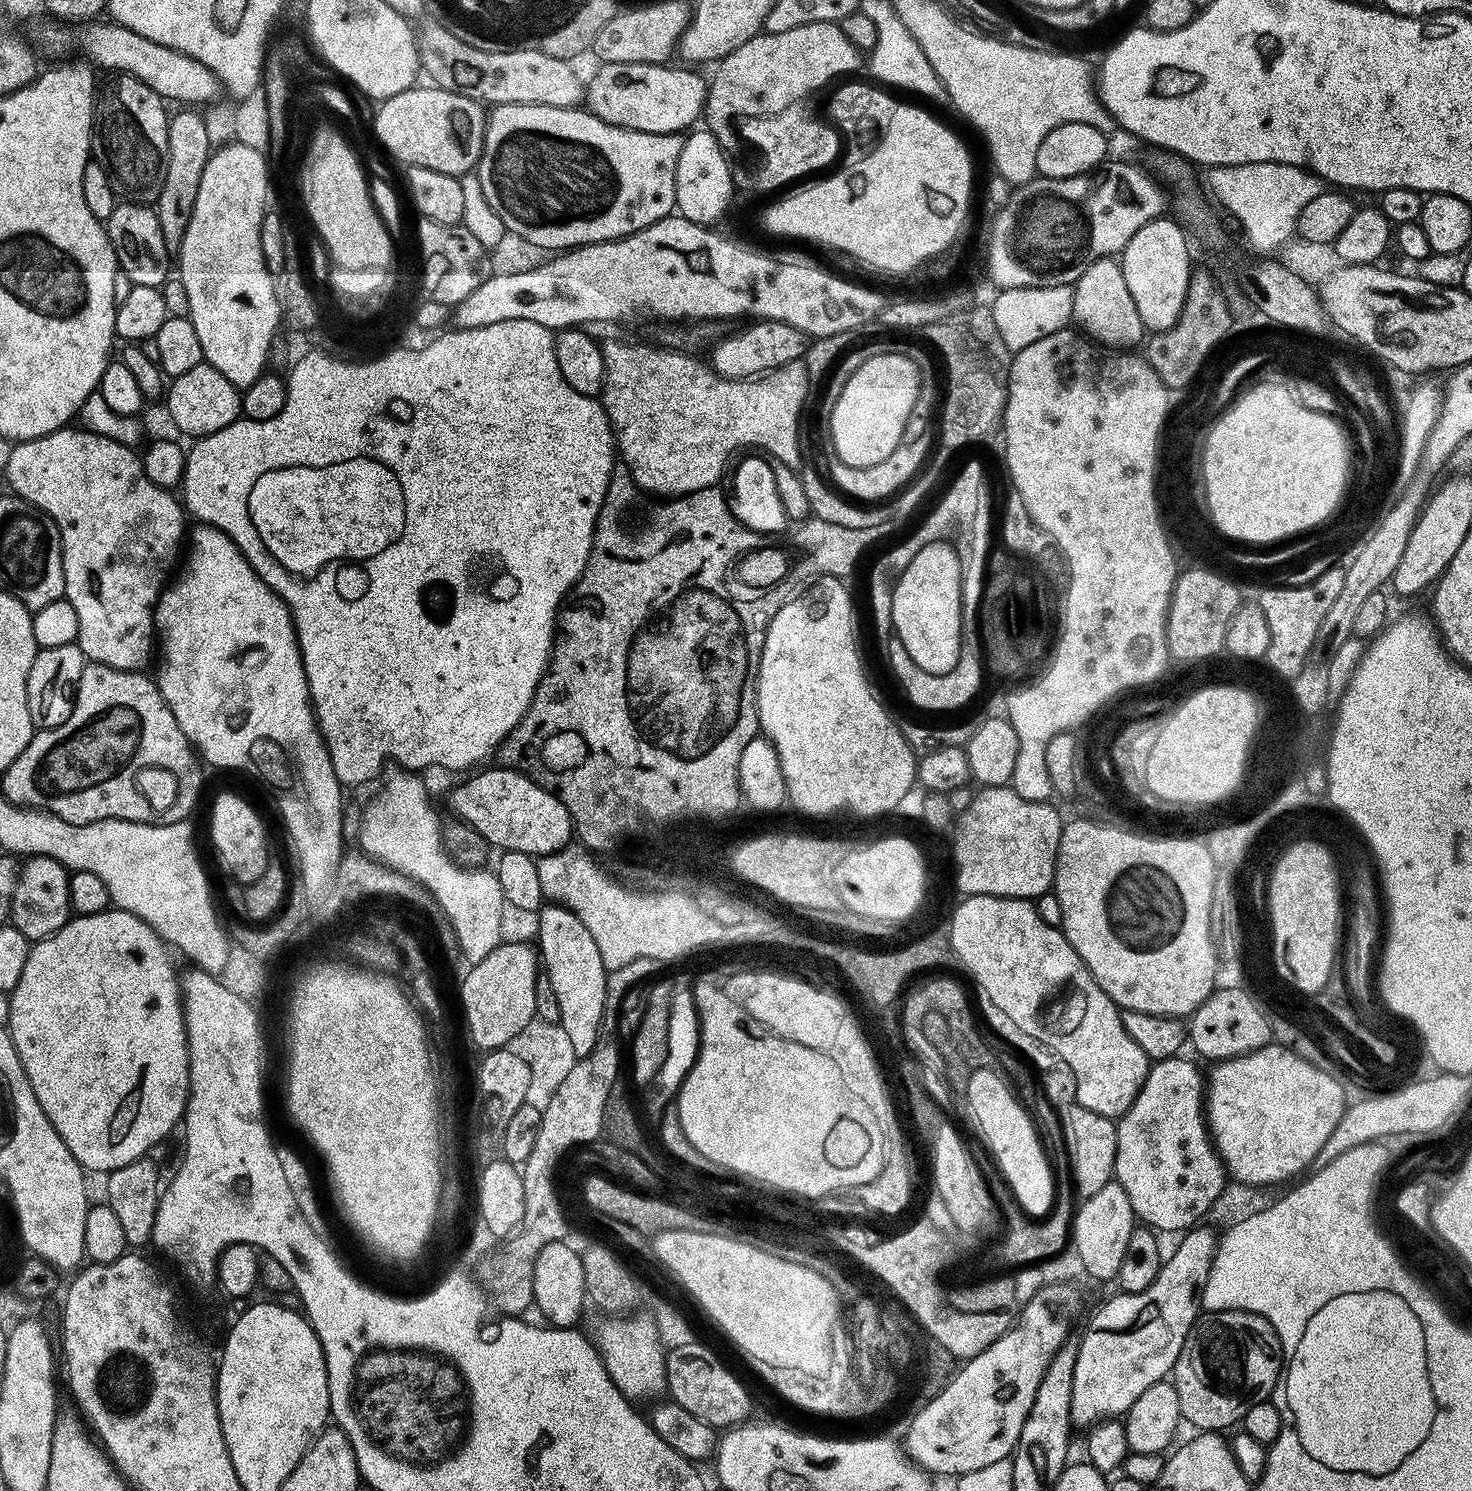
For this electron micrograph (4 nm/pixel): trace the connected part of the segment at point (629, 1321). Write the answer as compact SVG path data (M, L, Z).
M634 1314L613 1315L605 1319L606 1322L597 1330L595 1339L606 1370L612 1375L614 1386L618 1386L620 1393L633 1402L651 1401L663 1397L668 1386L664 1369L665 1353L653 1317L648 1314L632 1315Z

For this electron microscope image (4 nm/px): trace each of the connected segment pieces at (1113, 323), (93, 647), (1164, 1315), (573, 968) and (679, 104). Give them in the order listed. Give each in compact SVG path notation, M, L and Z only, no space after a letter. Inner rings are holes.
M1104 257L1092 262L1072 289L1073 321L1089 339L1110 350L1130 350L1143 341L1146 329L1117 259Z
M65 426L57 432L51 432L45 436L39 436L33 440L21 440L13 443L10 450L9 461L2 469L2 475L8 479L8 484L15 495L21 496L27 504L33 504L40 508L56 523L56 529L60 531L60 545L62 546L62 566L64 567L64 594L74 606L74 614L78 614L78 634L76 643L84 652L85 657L91 663L105 664L118 670L127 672L139 672L145 666L144 663L152 656L154 652L154 617L156 614L156 602L160 598L160 593L164 591L169 583L170 575L168 571L176 564L176 555L180 552L180 539L185 539L186 528L184 532L184 516L186 509L179 499L176 500L171 495L169 489L162 488L152 481L144 469L144 461L139 455L135 456L133 449L124 445L120 441L111 440L108 437L102 437L92 431L87 431L80 426Z
M1204 1227L1189 1228L1179 1237L1176 1253L1161 1263L1160 1272L1149 1288L1141 1292L1121 1291L1120 1296L1110 1297L1093 1314L1084 1337L1078 1342L1077 1361L1074 1363L1070 1416L1077 1429L1088 1430L1103 1421L1123 1417L1150 1386L1163 1381L1168 1376L1167 1372L1176 1368L1184 1340L1198 1319L1198 1293L1204 1287L1218 1243L1217 1233Z
M546 904L539 912L538 950L561 1010L560 1024L569 1035L577 1059L585 1057L598 1042L607 995L608 970L590 930L563 905Z
M642 62L600 64L592 81L589 79L586 84L587 111L593 112L602 122L635 132L680 134L691 129L695 125L692 123L701 119L708 97L708 85L705 77L691 72L691 67L672 67Z

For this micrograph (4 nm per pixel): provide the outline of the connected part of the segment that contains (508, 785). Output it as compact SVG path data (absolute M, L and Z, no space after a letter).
M507 766L481 769L480 774L458 785L448 796L451 810L491 846L501 851L549 856L560 852L574 836L572 816L565 804L536 781Z

